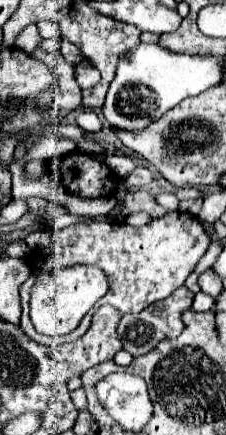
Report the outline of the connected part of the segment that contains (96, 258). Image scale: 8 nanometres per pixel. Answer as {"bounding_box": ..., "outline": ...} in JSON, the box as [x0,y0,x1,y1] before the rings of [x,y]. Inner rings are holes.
{"bounding_box":[29,212,209,314],"outline":[[[169,212],[161,218],[153,218],[147,226],[139,226],[139,228],[133,228],[129,224],[119,224],[119,222],[91,222],[91,224],[67,226],[63,230],[53,232],[51,234],[51,246],[43,248],[43,250],[35,250],[33,258],[29,258],[29,262],[33,262],[31,268],[35,272],[51,270],[53,260],[59,260],[61,266],[95,264],[107,274],[109,286],[111,286],[111,290],[103,298],[103,304],[111,304],[117,310],[121,310],[123,314],[129,314],[129,312],[137,314],[143,308],[147,308],[149,304],[167,298],[173,290],[183,286],[185,278],[193,272],[193,268],[197,266],[201,256],[207,252],[207,248],[209,248],[209,234],[205,232],[203,226],[199,226],[199,220],[193,214]]]}

